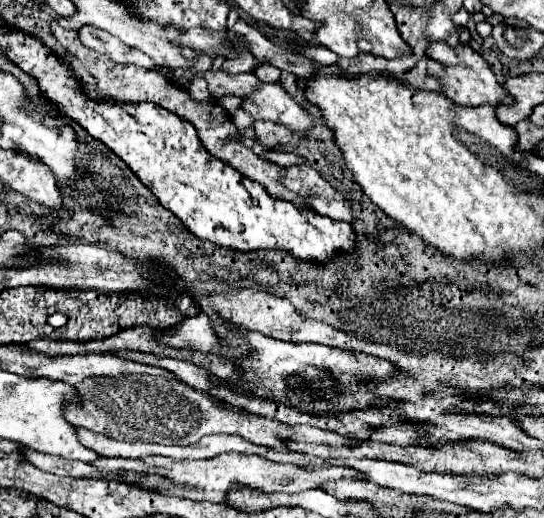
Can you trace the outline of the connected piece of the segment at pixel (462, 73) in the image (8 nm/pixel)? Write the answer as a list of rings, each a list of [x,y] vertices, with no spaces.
[[[431,43],[427,47],[427,55],[431,59],[437,59],[441,63],[447,65],[447,75],[443,79],[439,79],[441,83],[441,91],[453,99],[455,103],[459,105],[467,105],[467,107],[481,107],[481,105],[491,105],[491,107],[497,107],[499,103],[515,103],[515,99],[511,99],[505,91],[505,87],[501,87],[493,75],[493,71],[489,69],[487,61],[477,53],[473,51],[469,45],[463,45],[459,43],[455,49],[449,47],[447,43]]]

